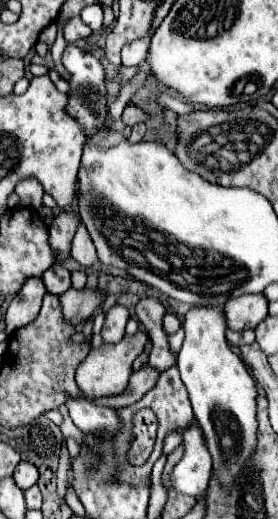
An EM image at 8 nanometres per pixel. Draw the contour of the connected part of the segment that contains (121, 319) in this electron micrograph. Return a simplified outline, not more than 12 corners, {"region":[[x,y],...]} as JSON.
{"region":[[114,305],[106,313],[102,339],[118,343],[126,333],[128,309]]}

